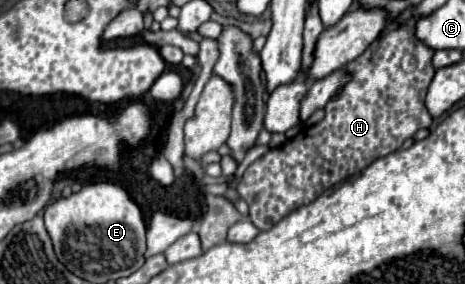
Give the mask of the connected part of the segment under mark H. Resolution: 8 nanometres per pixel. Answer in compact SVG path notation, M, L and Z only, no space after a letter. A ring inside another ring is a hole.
M418 17L398 25L398 23L388 23L382 31L382 35L354 61L342 67L344 73L350 75L350 81L340 87L340 91L328 101L326 117L316 123L314 127L304 127L294 139L286 141L282 147L270 149L264 157L254 161L242 175L242 181L238 183L238 193L240 197L248 203L250 211L248 217L250 221L260 229L268 231L274 227L280 219L290 215L294 209L312 203L316 197L320 197L326 189L334 187L336 183L358 175L362 169L366 169L372 161L386 157L394 153L408 137L412 137L418 129L428 129L432 125L432 117L428 109L424 107L424 97L426 89L434 77L434 67L430 63L430 55L434 51L426 47L424 43L418 43L414 39L414 23ZM412 55L416 59L414 71L404 71L402 69L402 57Z

